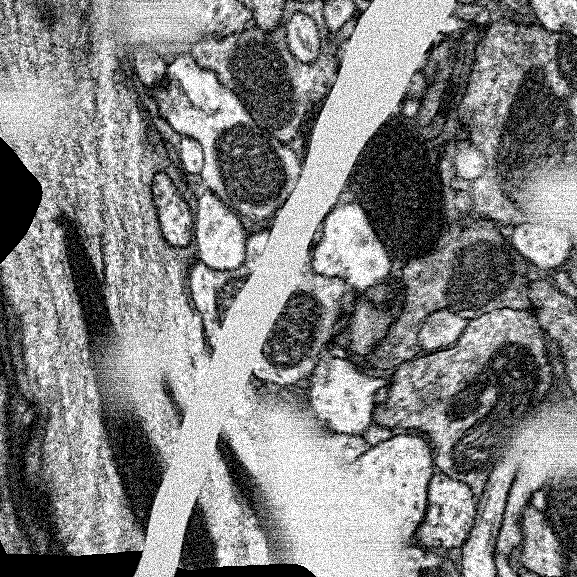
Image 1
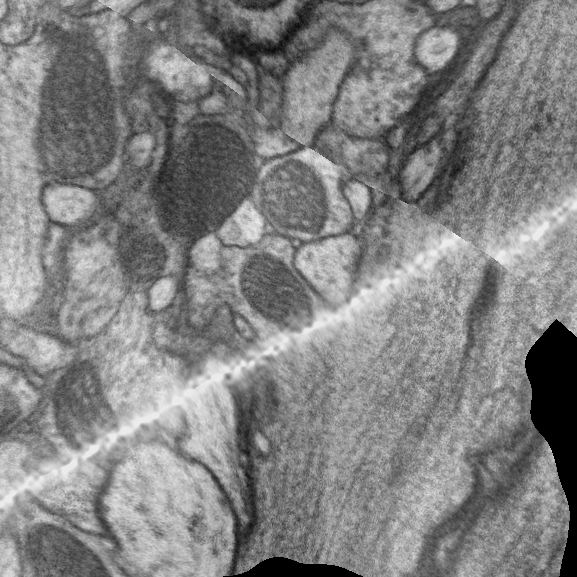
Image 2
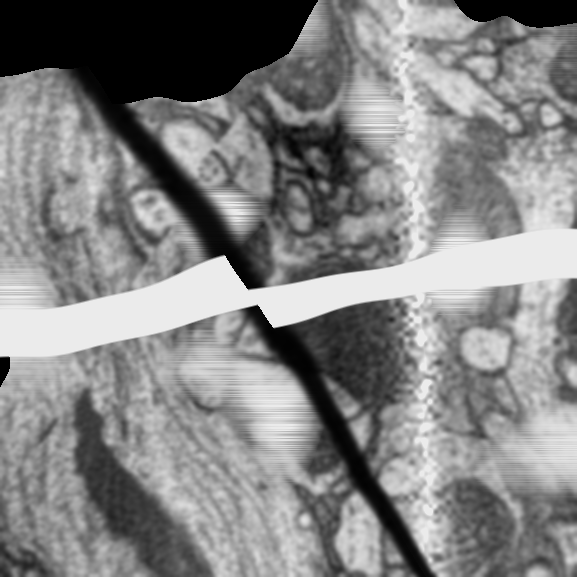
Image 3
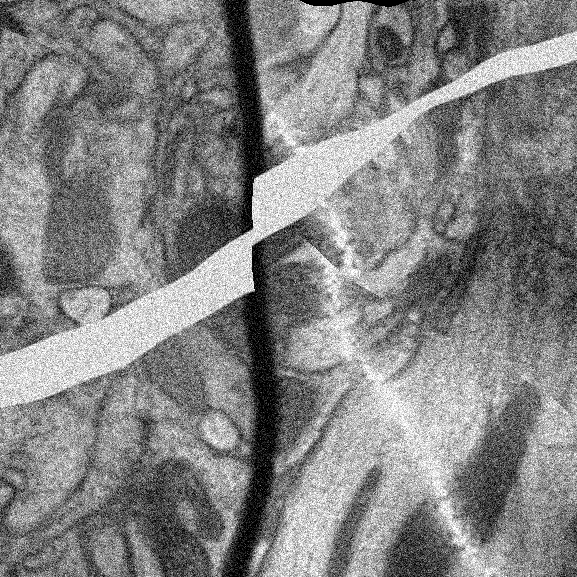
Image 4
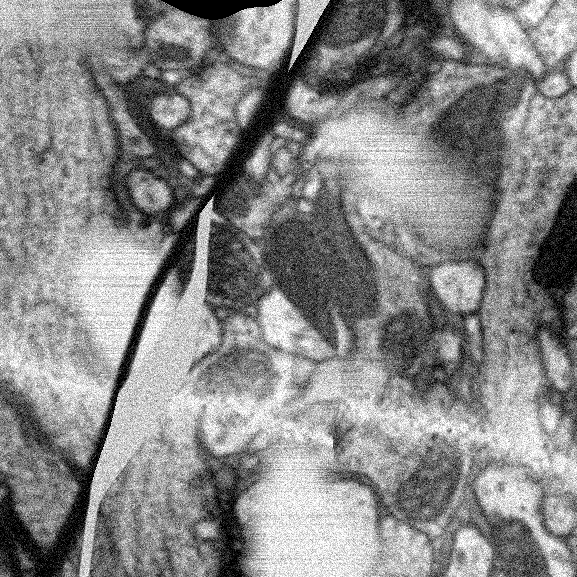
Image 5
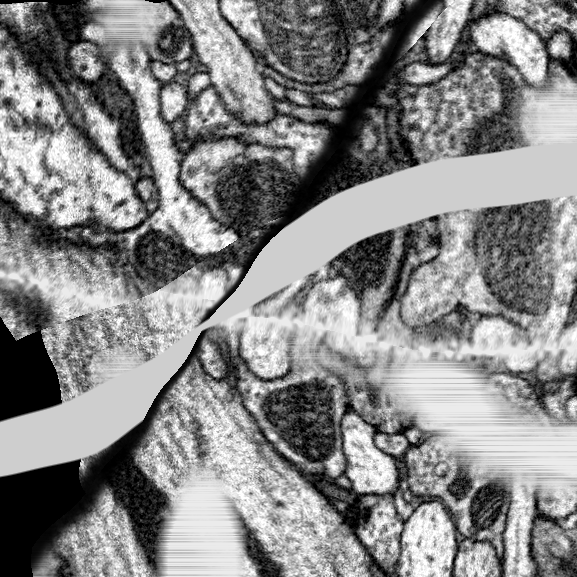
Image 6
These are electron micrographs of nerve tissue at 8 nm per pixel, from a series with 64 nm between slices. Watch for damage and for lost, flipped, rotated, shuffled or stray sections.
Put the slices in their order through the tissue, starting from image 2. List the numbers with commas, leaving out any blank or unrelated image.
2, 5, 3, 1, 4, 6

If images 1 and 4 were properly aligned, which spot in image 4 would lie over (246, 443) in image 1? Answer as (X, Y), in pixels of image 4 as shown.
(323, 533)

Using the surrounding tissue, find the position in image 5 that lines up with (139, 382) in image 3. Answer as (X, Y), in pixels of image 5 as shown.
(43, 319)

